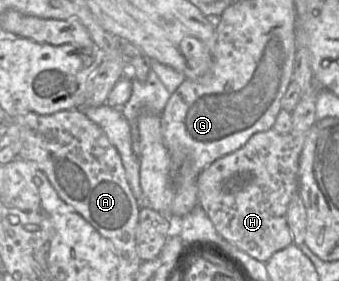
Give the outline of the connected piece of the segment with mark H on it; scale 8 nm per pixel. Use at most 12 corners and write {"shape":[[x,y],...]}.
{"shape":[[257,132],[197,177],[217,232],[258,261],[293,243],[306,135]]}

